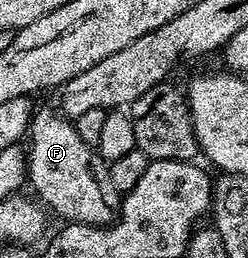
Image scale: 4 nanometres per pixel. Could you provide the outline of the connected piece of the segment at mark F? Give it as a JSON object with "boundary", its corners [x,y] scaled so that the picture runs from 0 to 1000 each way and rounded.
{"boundary":[[[165,411],[137,434],[109,519],[109,694],[157,748],[153,767],[250,853],[290,868],[440,872],[484,822],[484,744],[440,702],[435,636],[403,597],[323,539],[306,488],[226,419]]]}

